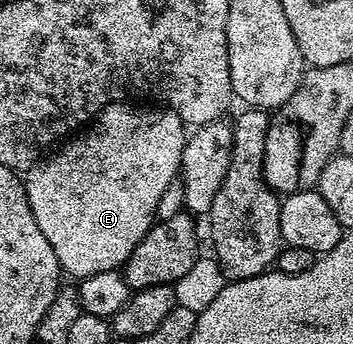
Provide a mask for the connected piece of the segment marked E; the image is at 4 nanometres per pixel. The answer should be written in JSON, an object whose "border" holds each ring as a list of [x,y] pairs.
{"border":[[[131,101],[111,102],[106,109],[101,110],[92,119],[87,128],[81,129],[75,136],[69,137],[59,147],[61,150],[57,154],[49,153],[47,156],[41,157],[40,161],[35,162],[23,175],[22,181],[30,204],[30,212],[34,212],[34,220],[38,220],[38,228],[42,228],[42,236],[46,236],[46,240],[50,240],[50,248],[54,248],[54,256],[58,256],[61,271],[65,275],[73,274],[73,279],[79,280],[86,276],[94,276],[94,272],[120,270],[134,252],[134,248],[138,248],[138,244],[146,236],[148,229],[157,221],[158,199],[161,198],[162,192],[166,192],[166,188],[170,188],[170,184],[180,173],[180,161],[186,141],[186,123],[173,110],[167,108],[143,110],[140,106],[143,105],[133,104]]]}

